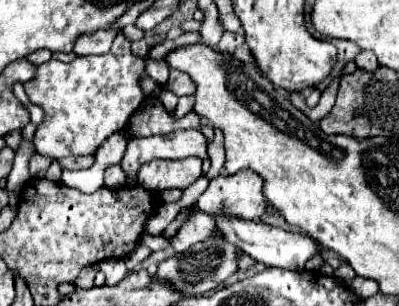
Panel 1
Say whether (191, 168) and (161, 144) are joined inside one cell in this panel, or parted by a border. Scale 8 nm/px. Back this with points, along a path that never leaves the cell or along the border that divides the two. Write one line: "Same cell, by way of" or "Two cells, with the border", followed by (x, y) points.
Two cells, with the border (138, 186), (137, 175), (139, 174), (141, 167), (145, 163), (148, 163), (149, 161), (155, 159), (179, 160), (194, 156), (206, 161)

